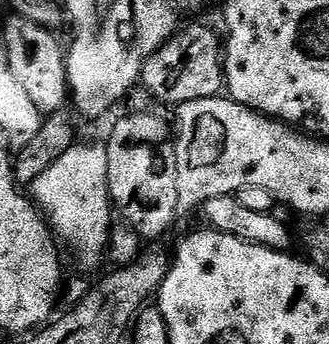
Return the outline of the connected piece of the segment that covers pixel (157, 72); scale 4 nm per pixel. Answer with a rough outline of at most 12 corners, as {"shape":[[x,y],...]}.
{"shape":[[185,26],[144,68],[172,109],[226,87],[221,36]]}

